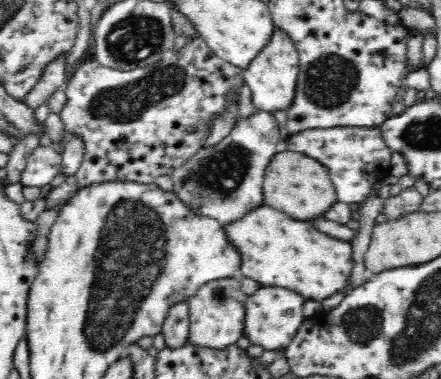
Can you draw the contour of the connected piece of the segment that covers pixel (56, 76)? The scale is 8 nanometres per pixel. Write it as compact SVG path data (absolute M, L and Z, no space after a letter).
M62 55L46 66L38 84L23 100L28 106L34 109L42 106L60 86L66 84L66 80L64 80L64 58L65 56Z

